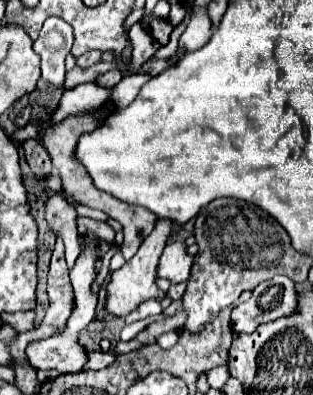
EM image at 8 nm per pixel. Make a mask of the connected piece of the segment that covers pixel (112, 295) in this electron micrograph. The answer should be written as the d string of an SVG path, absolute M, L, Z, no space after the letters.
M159 218L153 232L143 240L137 254L129 262L125 262L119 270L111 272L111 280L107 284L107 310L111 314L127 316L127 312L137 308L143 300L149 300L149 298L163 300L165 298L165 292L159 290L155 280L157 280L157 264L159 264L161 252L163 252L165 244L167 244L167 238L171 236L171 224L173 224L173 220Z

